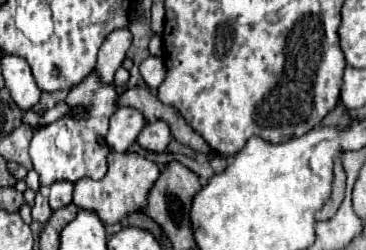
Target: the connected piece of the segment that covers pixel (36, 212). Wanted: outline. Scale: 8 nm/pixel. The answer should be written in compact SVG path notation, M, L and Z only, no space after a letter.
M37 191L37 199L35 199L35 205L33 205L33 219L43 225L43 223L49 221L51 213L53 213L53 209L49 207L47 197L43 197L43 195Z

